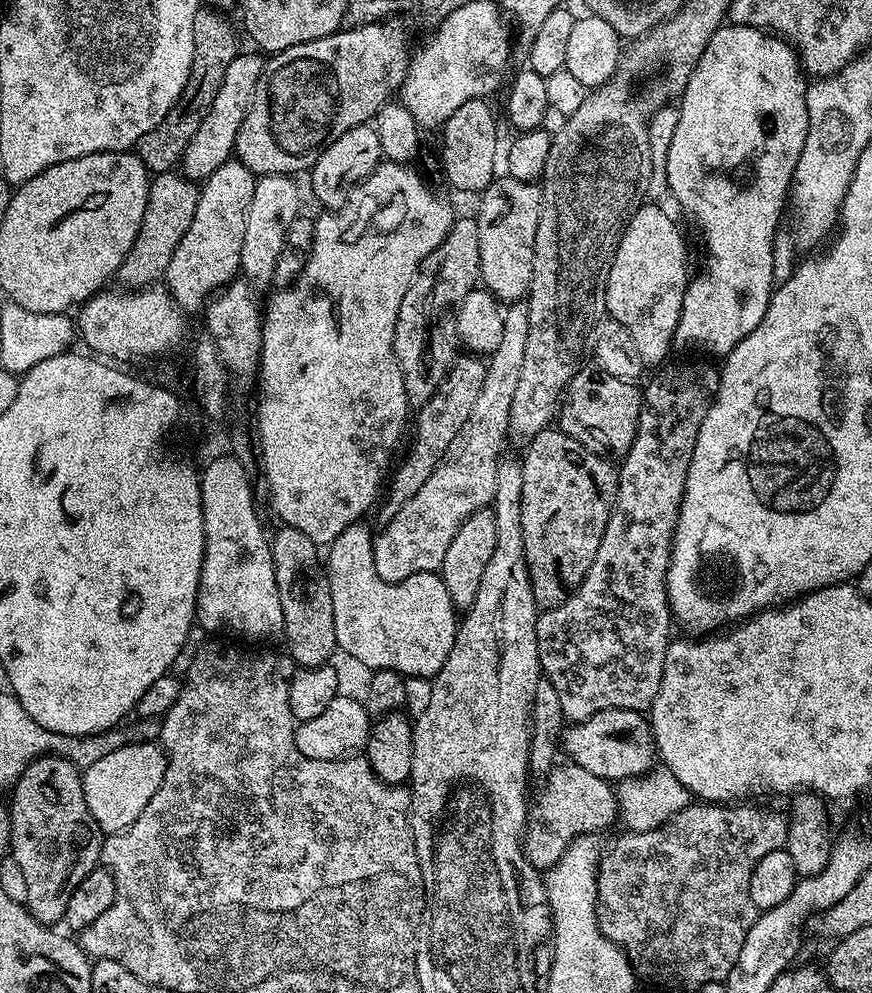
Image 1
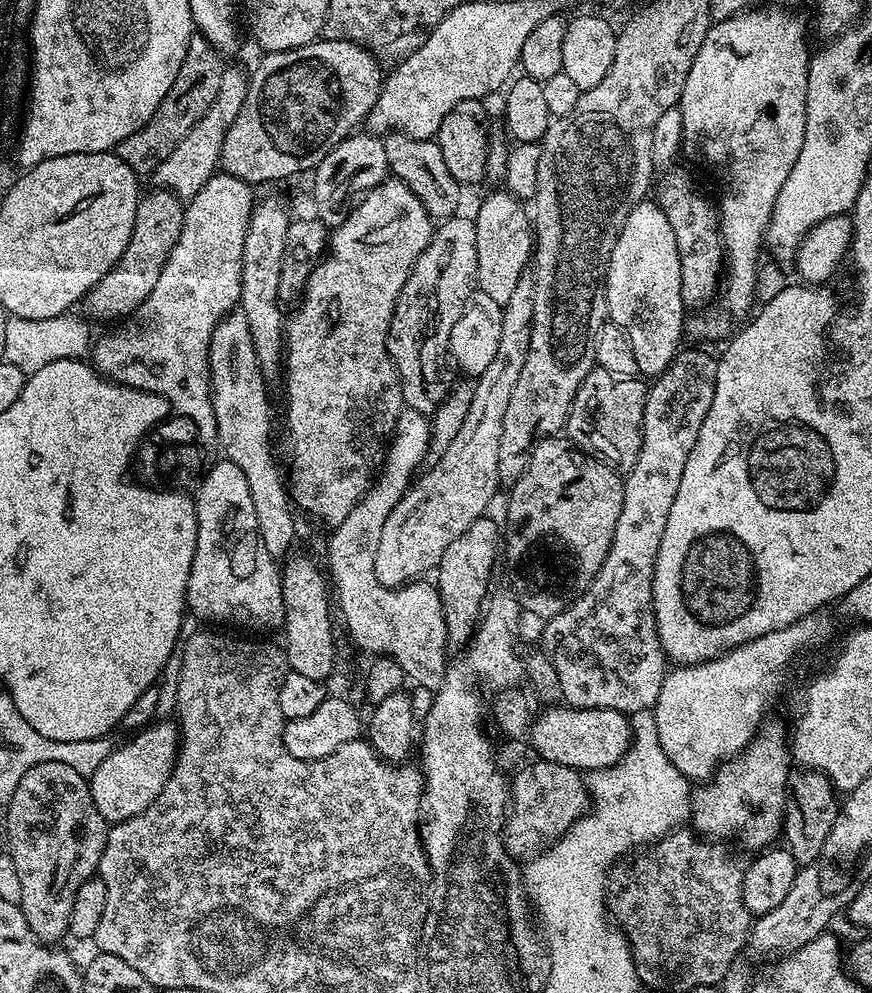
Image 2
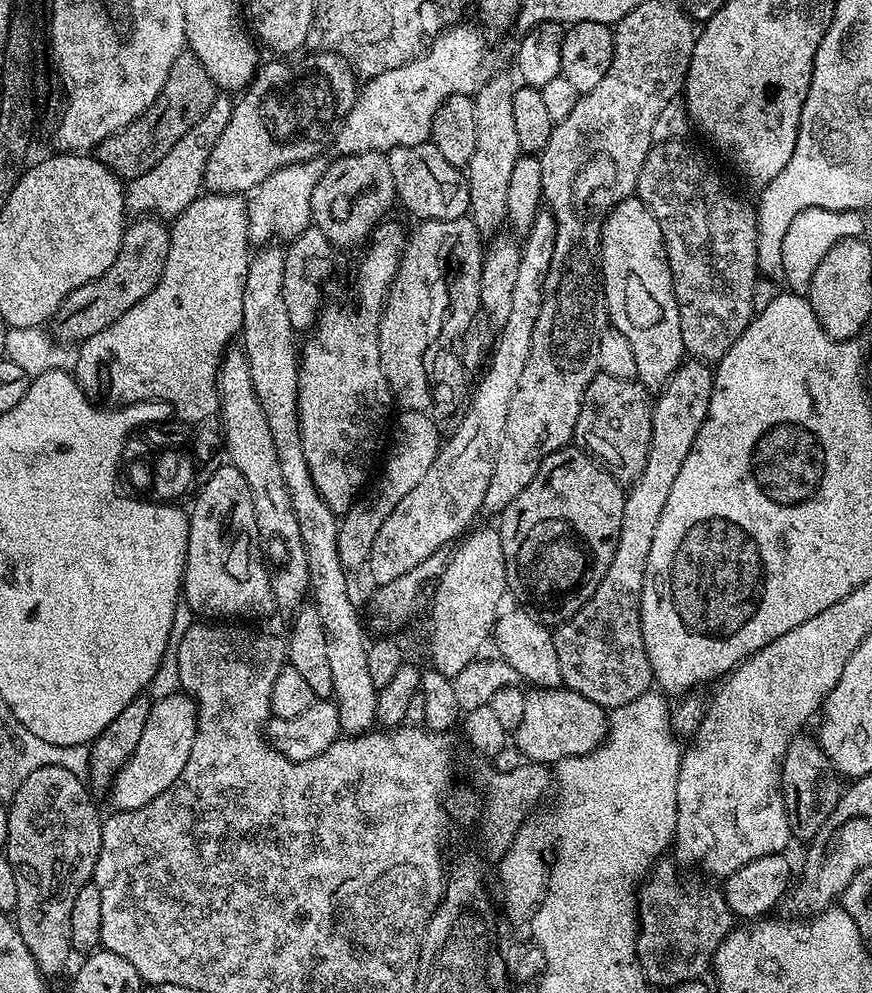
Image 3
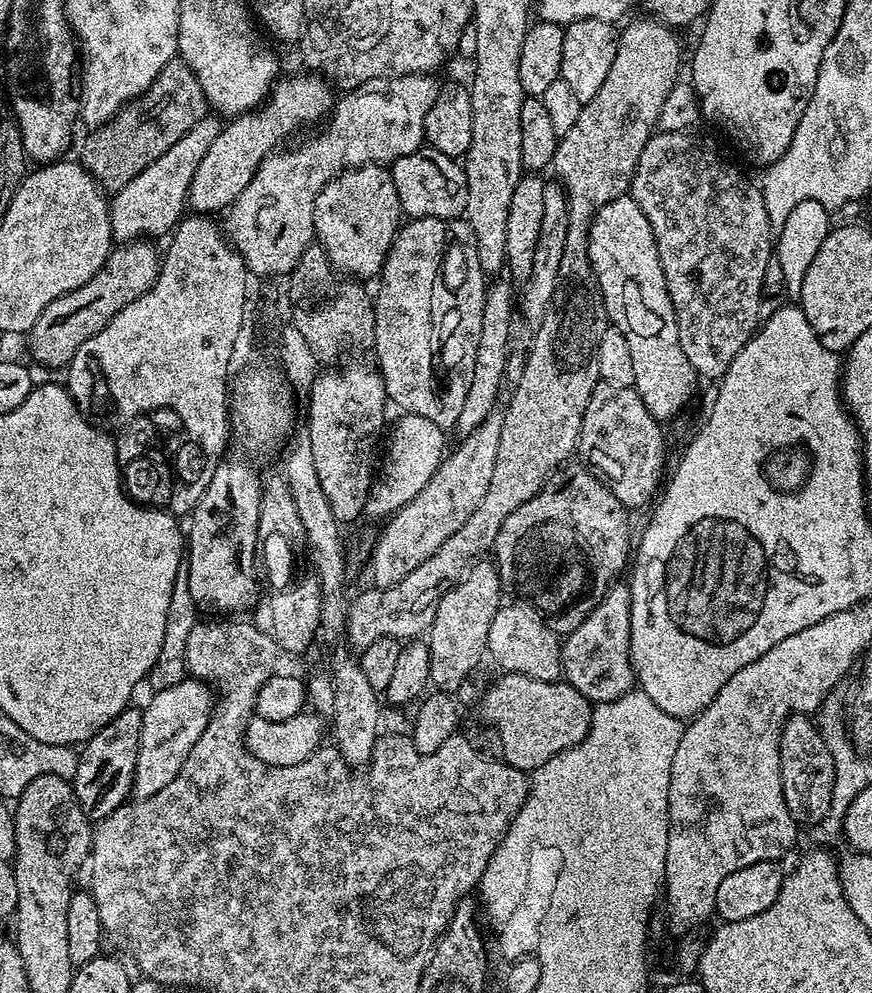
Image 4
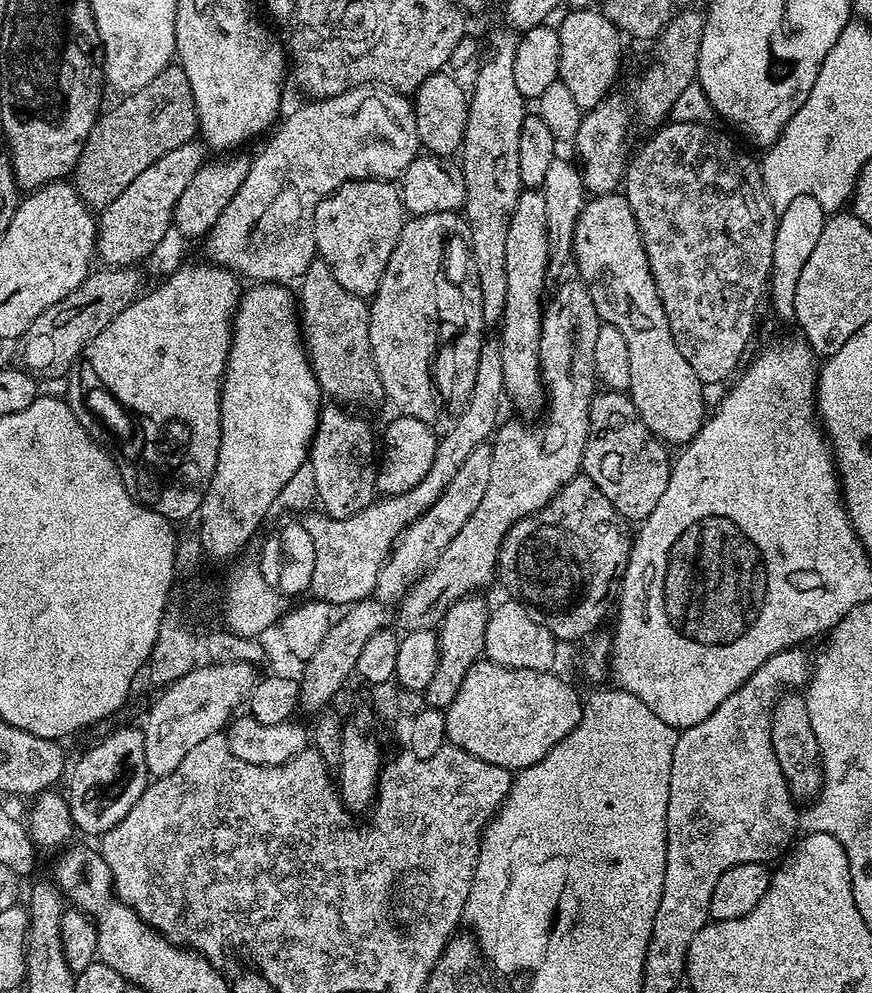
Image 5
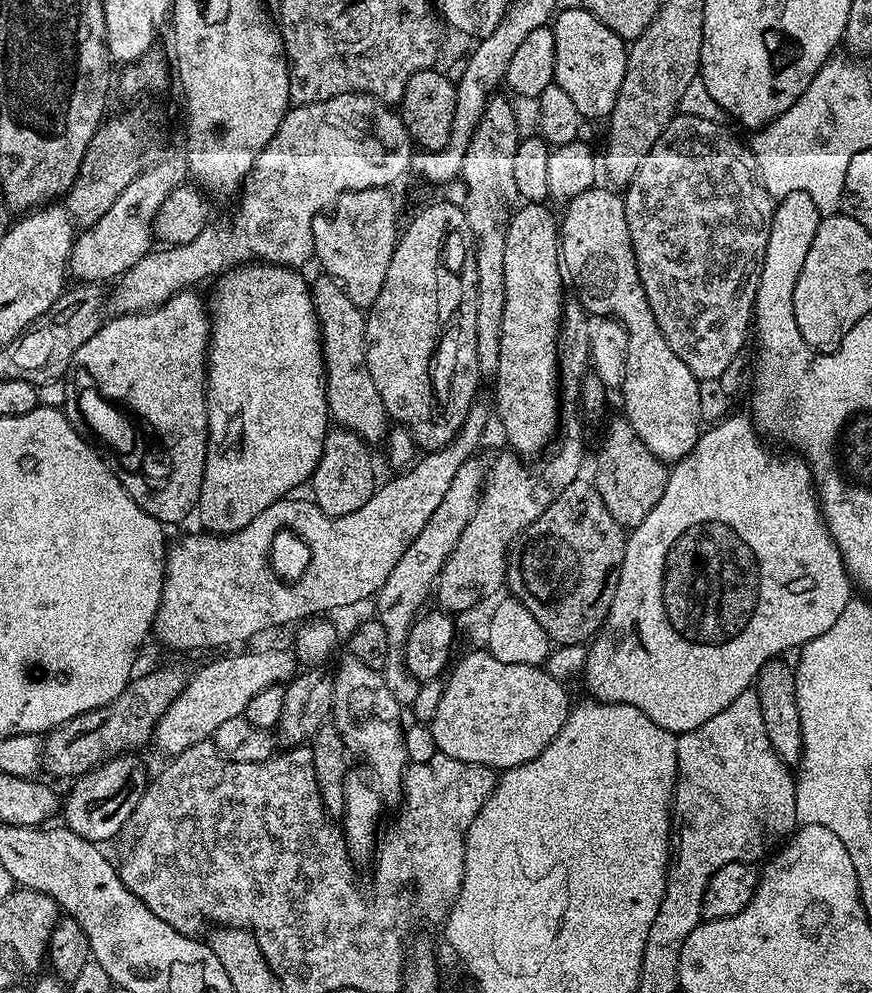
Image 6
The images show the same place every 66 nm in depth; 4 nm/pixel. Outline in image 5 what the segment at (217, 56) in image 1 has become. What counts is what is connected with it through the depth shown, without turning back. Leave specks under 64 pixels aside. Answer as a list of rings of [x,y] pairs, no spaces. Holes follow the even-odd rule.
[[[173,62],[149,84],[127,93],[109,112],[108,109],[101,111],[96,117],[76,163],[76,193],[93,210],[110,206],[146,166],[154,166],[162,154],[170,154],[170,150],[178,150],[178,146],[193,143],[199,127],[190,78],[186,78],[186,70],[182,70],[179,63]]]

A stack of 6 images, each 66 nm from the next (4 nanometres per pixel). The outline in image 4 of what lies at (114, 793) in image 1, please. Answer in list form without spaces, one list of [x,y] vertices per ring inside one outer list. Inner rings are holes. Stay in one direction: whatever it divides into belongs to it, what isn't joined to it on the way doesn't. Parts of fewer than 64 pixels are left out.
[[[195,678],[180,680],[152,696],[148,705],[143,705],[142,734],[138,746],[138,762],[134,770],[132,796],[136,800],[158,794],[182,770],[182,762],[194,750],[194,742],[202,738],[202,730],[210,722],[214,711],[214,692],[204,681]]]

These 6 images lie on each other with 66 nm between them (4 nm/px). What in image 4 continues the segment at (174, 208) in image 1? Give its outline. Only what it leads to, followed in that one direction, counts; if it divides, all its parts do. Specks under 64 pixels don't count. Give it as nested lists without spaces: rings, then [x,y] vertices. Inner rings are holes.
[[[147,239],[132,240],[129,244],[113,247],[108,255],[108,263],[100,269],[90,282],[78,286],[78,290],[70,290],[62,294],[34,322],[30,333],[32,348],[36,351],[39,363],[44,368],[56,370],[63,369],[78,354],[78,346],[82,342],[87,342],[89,338],[94,338],[98,330],[102,330],[118,314],[118,310],[126,310],[130,302],[142,298],[146,290],[150,290],[156,285],[156,279],[160,273],[162,263],[161,253],[156,253],[155,243]]]

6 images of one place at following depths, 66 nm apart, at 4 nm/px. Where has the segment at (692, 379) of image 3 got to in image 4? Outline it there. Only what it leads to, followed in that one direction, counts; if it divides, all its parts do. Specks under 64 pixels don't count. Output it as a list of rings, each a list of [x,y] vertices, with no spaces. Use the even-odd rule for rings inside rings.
[[[616,582],[608,589],[608,593],[604,595],[602,602],[598,602],[598,606],[594,606],[594,610],[590,610],[587,618],[575,630],[563,637],[560,646],[560,670],[563,679],[570,686],[574,686],[574,690],[578,690],[588,700],[596,704],[608,702],[622,694],[631,692],[636,684],[636,675],[630,662],[631,617],[632,603],[630,602],[630,590],[627,583]]]

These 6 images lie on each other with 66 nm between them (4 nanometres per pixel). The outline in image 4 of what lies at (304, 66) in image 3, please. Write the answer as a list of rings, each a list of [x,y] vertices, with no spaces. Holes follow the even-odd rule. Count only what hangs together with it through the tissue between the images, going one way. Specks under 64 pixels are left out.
[[[312,75],[316,76],[277,79],[265,103],[229,119],[221,127],[218,138],[214,138],[214,142],[210,142],[210,150],[206,150],[206,158],[202,158],[202,162],[198,162],[198,170],[194,170],[194,182],[190,182],[187,207],[193,213],[217,214],[231,208],[238,194],[250,186],[258,166],[262,166],[265,158],[285,143],[283,140],[287,136],[294,135],[303,124],[323,121],[329,115],[334,104],[333,85],[323,75]]]

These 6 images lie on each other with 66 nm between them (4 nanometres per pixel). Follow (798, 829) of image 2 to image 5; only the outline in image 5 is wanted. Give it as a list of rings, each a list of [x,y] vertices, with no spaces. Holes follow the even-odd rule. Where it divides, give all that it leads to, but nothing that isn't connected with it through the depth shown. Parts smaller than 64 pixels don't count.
[[[796,690],[785,691],[772,707],[770,722],[771,746],[793,799],[798,802],[815,799],[820,792],[823,772],[820,770],[818,742],[810,725],[810,710],[806,710],[803,695]]]

